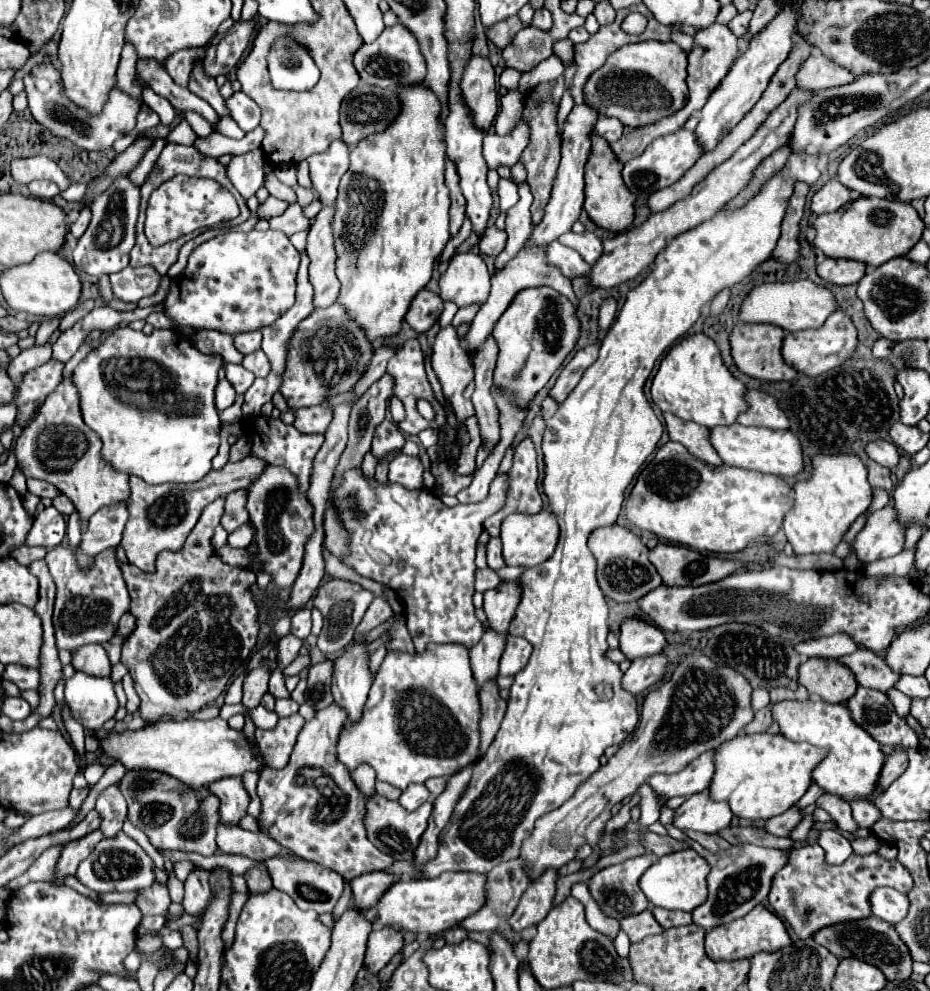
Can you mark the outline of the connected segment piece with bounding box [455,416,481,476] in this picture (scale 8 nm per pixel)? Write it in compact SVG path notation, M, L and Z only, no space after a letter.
M475 416L467 418L464 423L469 431L471 441L467 445L461 447L461 454L455 465L455 472L465 476L475 471L475 458L480 446L481 437Z

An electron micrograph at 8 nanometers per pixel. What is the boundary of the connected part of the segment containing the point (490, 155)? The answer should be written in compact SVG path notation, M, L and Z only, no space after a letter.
M521 117L515 127L507 135L487 133L483 141L483 157L487 161L489 169L499 169L501 165L513 167L521 153L525 151L525 145L529 143L529 127L527 121Z

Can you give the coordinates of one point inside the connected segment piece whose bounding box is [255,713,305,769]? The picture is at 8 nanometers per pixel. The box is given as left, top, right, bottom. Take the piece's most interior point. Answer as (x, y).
(275, 745)

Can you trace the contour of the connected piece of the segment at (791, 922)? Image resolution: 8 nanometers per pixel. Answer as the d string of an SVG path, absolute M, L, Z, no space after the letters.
M805 845L791 849L789 863L775 875L773 887L783 887L785 891L769 895L771 909L793 929L799 939L811 939L817 929L871 917L869 893L873 893L873 889L893 887L907 893L913 887L913 879L899 861L883 859L879 853L851 853L845 863L827 865L819 845Z

